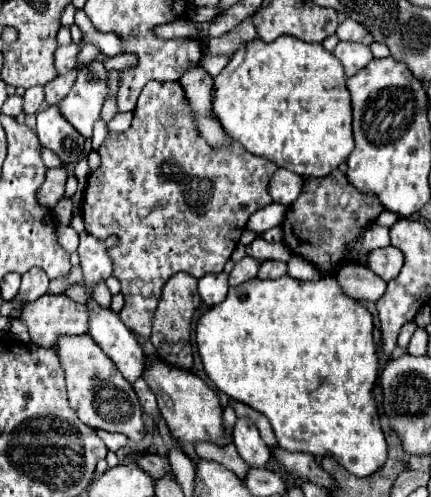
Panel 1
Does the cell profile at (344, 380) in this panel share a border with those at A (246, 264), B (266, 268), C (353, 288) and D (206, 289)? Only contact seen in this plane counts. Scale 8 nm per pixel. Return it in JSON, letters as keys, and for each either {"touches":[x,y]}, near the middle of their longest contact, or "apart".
{"A":{"touches":[243,282]},"B":{"touches":[270,278]},"C":{"touches":[345,292]},"D":{"touches":[224,299]}}

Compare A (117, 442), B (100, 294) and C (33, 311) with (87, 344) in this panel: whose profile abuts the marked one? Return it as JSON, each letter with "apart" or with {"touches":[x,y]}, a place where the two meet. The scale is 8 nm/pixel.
{"A":{"touches":[115,432]},"B":"apart","C":{"touches":[68,335]}}

